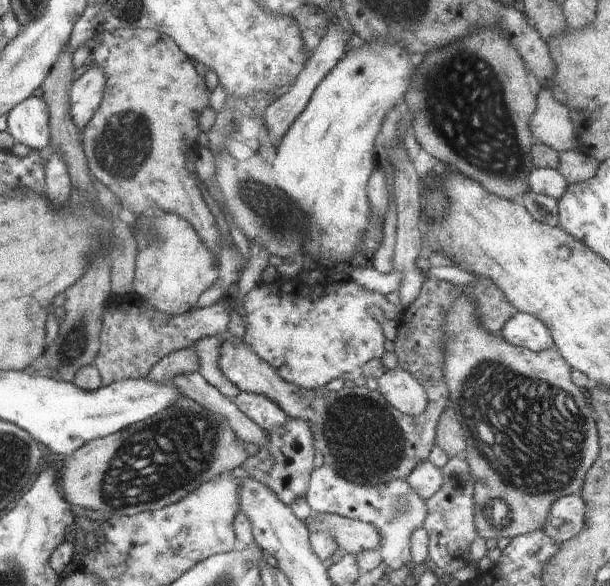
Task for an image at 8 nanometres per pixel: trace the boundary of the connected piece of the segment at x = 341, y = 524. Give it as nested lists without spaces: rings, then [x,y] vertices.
[[[311,512],[305,526],[310,533],[329,532],[345,553],[357,555],[361,551],[379,548],[379,530],[362,520],[329,512]]]

